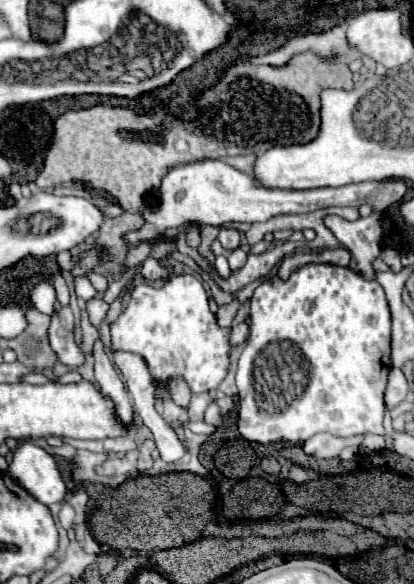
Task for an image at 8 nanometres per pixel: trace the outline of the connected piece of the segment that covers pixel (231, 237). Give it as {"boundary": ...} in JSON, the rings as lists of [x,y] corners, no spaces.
{"boundary":[[[230,227],[220,229],[220,233],[218,233],[218,241],[220,241],[222,247],[228,249],[228,251],[234,251],[234,249],[240,247],[240,235],[238,235],[236,229],[230,229]]]}

